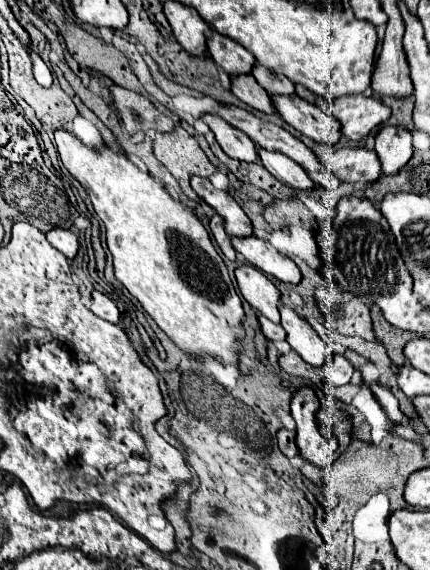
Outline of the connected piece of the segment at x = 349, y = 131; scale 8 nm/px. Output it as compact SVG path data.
M365 94L341 96L327 106L327 112L341 124L343 136L353 142L367 138L375 126L389 120L389 108L381 100Z

